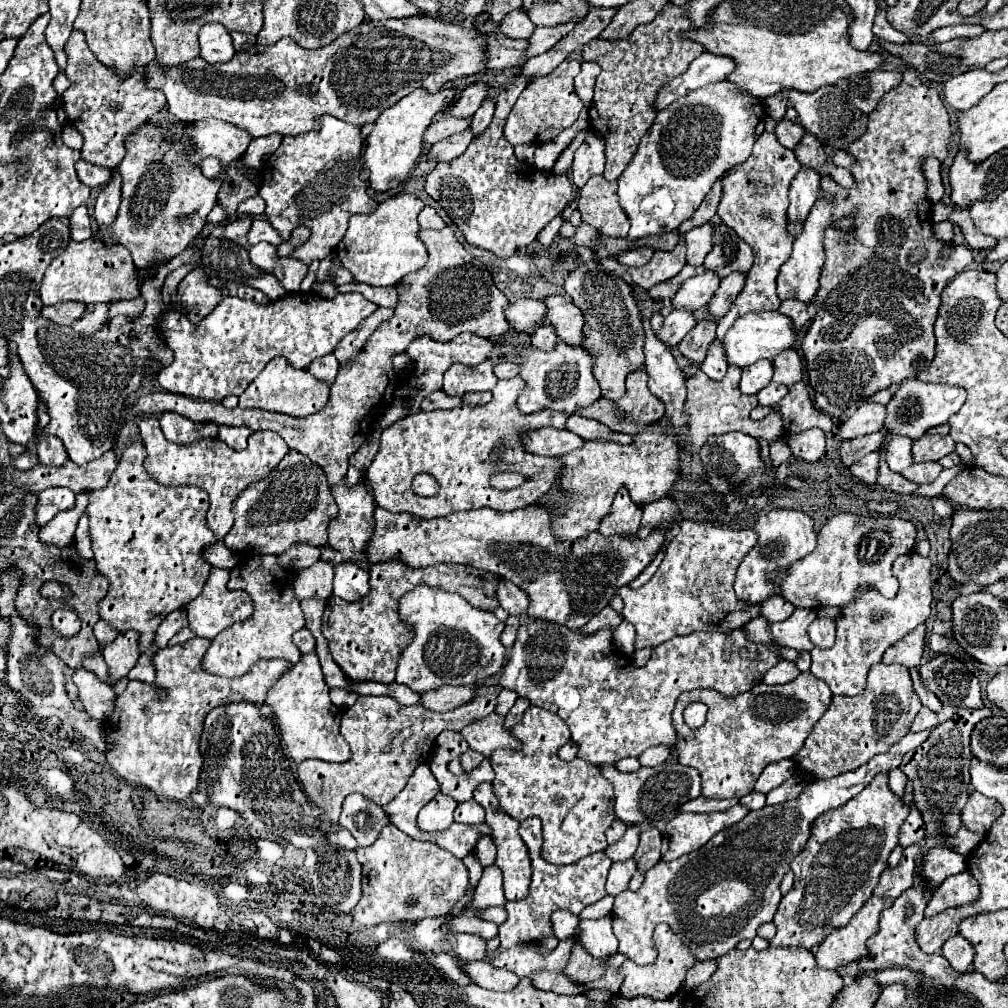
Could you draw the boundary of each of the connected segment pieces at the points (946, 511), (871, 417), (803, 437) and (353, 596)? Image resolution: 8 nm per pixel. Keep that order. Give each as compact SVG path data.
M942 494L936 496L936 498L932 498L932 504L934 504L934 512L936 512L938 516L942 516L942 518L950 518L952 512L954 512L954 508L944 500Z
M864 404L856 410L856 414L852 418L848 418L842 426L840 426L840 440L852 440L858 436L866 436L866 434L874 434L880 432L882 428L882 404Z
M818 428L806 430L802 434L794 434L786 438L786 444L790 446L792 454L804 462L816 462L820 460L820 456L824 454L824 446L826 446L826 438L824 432Z
M350 562L334 566L334 596L356 602L366 596L368 590L368 570Z

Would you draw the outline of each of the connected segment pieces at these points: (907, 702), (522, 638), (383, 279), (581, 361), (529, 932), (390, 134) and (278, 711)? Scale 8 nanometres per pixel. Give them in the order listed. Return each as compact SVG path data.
M874 664L868 670L866 690L858 696L834 696L826 714L810 732L806 744L792 756L798 770L814 778L832 778L866 764L872 756L884 754L900 738L910 732L910 724L922 708L908 674L902 664Z
M498 582L496 586L496 598L500 606L520 620L518 636L514 642L514 648L510 650L508 664L502 670L500 686L518 692L518 696L528 698L532 706L550 710L558 714L572 732L572 742L578 744L578 758L594 764L614 766L620 758L634 756L638 758L646 748L666 744L674 746L674 726L672 726L672 708L676 704L678 694L694 688L710 688L720 692L722 696L736 696L754 688L758 682L762 682L762 676L766 668L772 668L780 658L770 650L774 644L752 644L746 640L744 630L734 630L728 634L720 632L694 632L688 636L676 636L674 640L668 640L668 644L658 646L652 652L652 658L646 666L634 668L628 660L628 656L618 654L618 650L612 650L610 646L610 630L602 630L594 636L582 636L580 630L568 630L560 624L546 624L536 622L526 616L528 600L526 594L510 582Z
M402 192L382 202L370 214L356 214L350 218L350 226L335 248L335 253L342 266L352 274L354 282L370 286L394 286L406 274L424 268L428 252L418 240L418 212L424 208L424 202L412 194Z
M558 340L550 352L532 350L520 362L518 376L526 382L526 390L516 402L522 414L554 410L554 412L564 412L566 416L572 416L580 408L586 408L600 398L598 382L594 380L594 374L590 372L590 356L586 356L586 352L580 346L570 346L562 340Z
M526 818L520 822L520 838L528 846L530 862L532 862L532 882L530 882L530 892L526 898L520 902L508 902L508 918L504 924L498 926L498 938L500 938L500 948L512 948L514 944L520 944L524 940L534 940L540 936L552 936L550 928L550 914L558 908L566 908L574 914L580 914L586 906L594 904L602 896L606 896L604 884L608 870L612 866L612 860L606 856L606 852L596 852L586 858L582 858L576 864L570 866L554 866L546 864L540 856L540 846L542 846L542 828L538 818Z
M448 88L438 90L436 94L430 92L418 92L414 90L410 96L404 96L398 104L386 108L374 122L374 130L366 138L366 146L362 152L362 164L368 168L370 176L370 188L376 192L386 192L390 188L398 188L408 180L410 170L416 166L420 154L422 154L422 136L426 128L430 126L434 114L446 112L454 100L458 98L460 90Z
M310 652L300 658L300 662L292 668L292 672L286 672L286 676L282 676L282 680L278 680L278 684L274 684L274 688L270 688L270 692L266 696L266 704L272 708L272 716L280 728L286 754L296 764L304 762L306 758L318 758L324 762L348 762L350 760L350 746L346 744L346 740L342 738L342 734L338 730L340 728L340 710L330 702L328 690L330 688L324 682L318 656L314 652Z

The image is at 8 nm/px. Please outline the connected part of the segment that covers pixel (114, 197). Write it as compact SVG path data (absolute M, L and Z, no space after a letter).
M112 170L112 178L110 178L108 186L102 188L102 192L96 198L94 218L98 224L110 224L110 220L114 220L114 216L118 214L120 186L122 186L122 178L120 178L118 170Z

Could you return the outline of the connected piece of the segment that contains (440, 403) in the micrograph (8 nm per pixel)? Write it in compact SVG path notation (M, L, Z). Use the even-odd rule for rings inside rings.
M436 390L436 392L432 392L432 394L428 394L426 396L426 400L422 400L420 402L420 410L422 412L432 412L432 410L446 410L446 408L454 408L454 406L458 406L462 402L462 398L450 398L450 396L442 396L442 392L440 390Z

